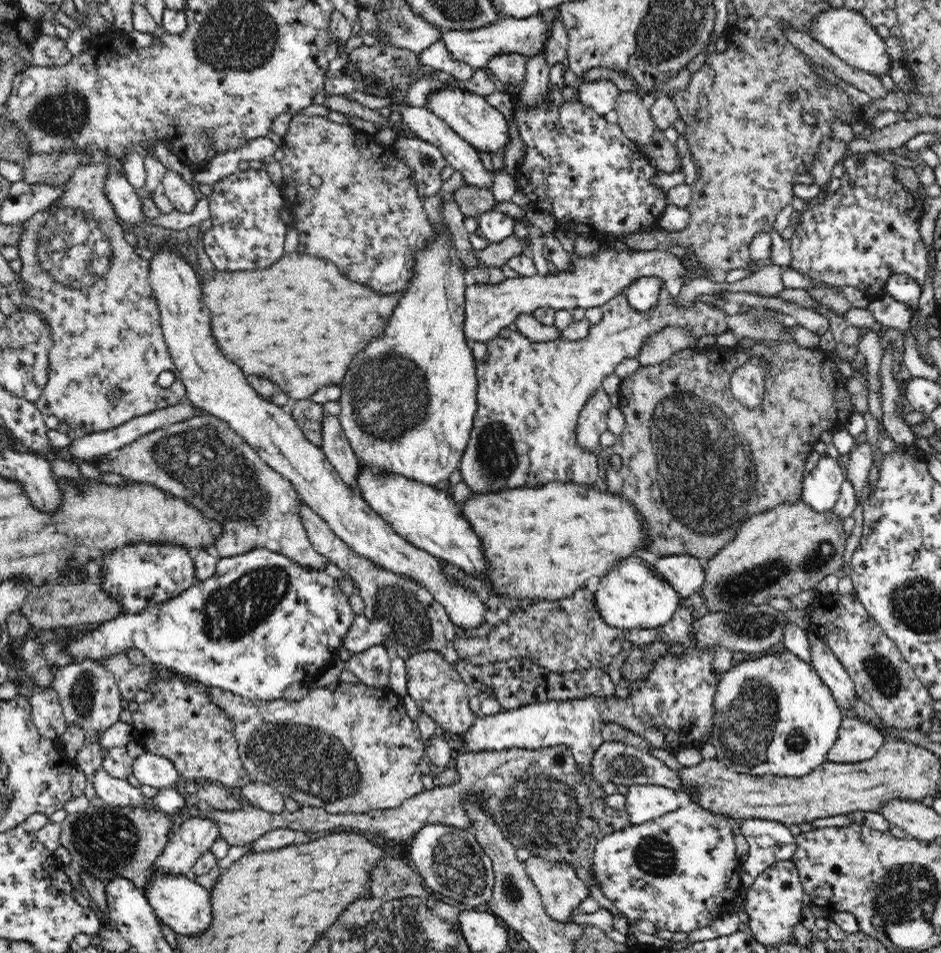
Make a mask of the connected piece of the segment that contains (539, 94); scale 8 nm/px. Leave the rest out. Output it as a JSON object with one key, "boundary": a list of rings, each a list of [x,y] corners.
{"boundary":[[[541,51],[538,55],[528,56],[526,64],[526,82],[517,97],[520,105],[524,107],[540,107],[549,96],[549,73],[550,65],[546,62],[546,52]]]}

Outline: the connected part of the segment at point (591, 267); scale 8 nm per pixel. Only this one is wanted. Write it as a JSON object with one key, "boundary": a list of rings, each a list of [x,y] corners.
{"boundary":[[[560,227],[546,233],[541,233],[543,239],[554,236],[560,245],[571,254],[573,271],[562,272],[552,275],[539,276],[538,273],[530,277],[516,277],[504,279],[497,285],[484,285],[469,282],[464,292],[464,341],[468,346],[475,342],[486,344],[489,340],[498,337],[502,328],[510,326],[519,318],[521,313],[532,314],[536,309],[548,307],[557,310],[572,310],[575,308],[594,308],[602,306],[610,298],[622,294],[626,286],[631,285],[636,279],[642,277],[659,277],[664,288],[672,298],[683,287],[686,280],[686,264],[680,258],[658,247],[650,251],[620,252],[607,248],[605,245],[595,256],[579,258],[574,254],[576,245],[564,234]]]}

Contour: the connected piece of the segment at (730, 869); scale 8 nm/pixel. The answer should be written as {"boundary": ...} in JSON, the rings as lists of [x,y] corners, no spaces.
{"boundary":[[[691,802],[686,807],[676,808],[676,810],[667,812],[657,819],[639,825],[631,824],[629,827],[601,838],[596,843],[593,854],[593,866],[595,866],[595,872],[598,878],[597,884],[600,890],[602,890],[602,894],[612,900],[614,906],[616,906],[616,910],[622,914],[621,916],[626,917],[630,922],[649,920],[658,930],[670,930],[670,932],[692,932],[692,930],[697,928],[710,926],[714,920],[736,905],[737,899],[739,898],[738,892],[744,887],[741,881],[741,862],[736,857],[735,836],[728,818],[712,813],[700,805]]]}

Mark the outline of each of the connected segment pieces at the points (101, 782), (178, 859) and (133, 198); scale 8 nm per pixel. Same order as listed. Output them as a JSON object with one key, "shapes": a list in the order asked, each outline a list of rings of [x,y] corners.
{"shapes":[[[[103,768],[96,771],[93,781],[98,798],[101,798],[106,805],[162,811],[157,804],[154,804],[153,799],[141,792],[140,788],[134,787],[127,779],[112,778]]],[[[190,817],[184,823],[178,826],[178,830],[171,832],[168,842],[164,850],[160,853],[160,856],[154,860],[151,871],[146,874],[146,879],[144,884],[140,886],[142,893],[147,891],[149,884],[151,883],[151,876],[154,875],[182,875],[185,877],[193,878],[193,866],[196,861],[202,856],[206,851],[210,850],[212,842],[218,838],[218,827],[212,819],[204,817]]],[[[117,167],[108,176],[105,185],[106,196],[111,200],[115,214],[131,227],[149,222],[143,213],[142,198],[136,192],[137,188],[132,186],[121,173]]]]}

